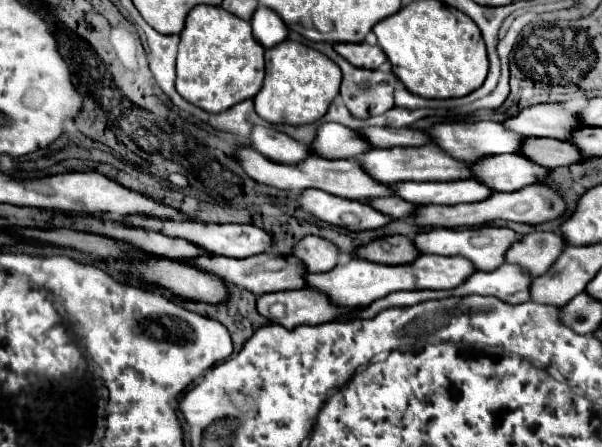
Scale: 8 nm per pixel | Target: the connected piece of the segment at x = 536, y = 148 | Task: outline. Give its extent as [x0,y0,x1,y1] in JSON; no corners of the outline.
[523,137,583,169]

